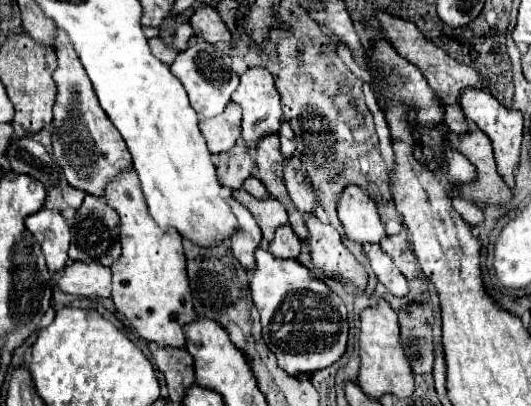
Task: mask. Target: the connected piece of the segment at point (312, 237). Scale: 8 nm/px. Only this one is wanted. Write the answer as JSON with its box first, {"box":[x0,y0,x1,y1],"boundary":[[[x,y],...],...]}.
{"box":[303,213,367,293],"boundary":[[[311,213],[305,215],[305,227],[307,239],[303,239],[303,245],[307,245],[307,249],[311,251],[313,265],[321,269],[321,273],[327,277],[343,279],[349,287],[349,293],[353,289],[365,289],[367,271],[341,243],[341,235],[331,225],[321,223]]]}

